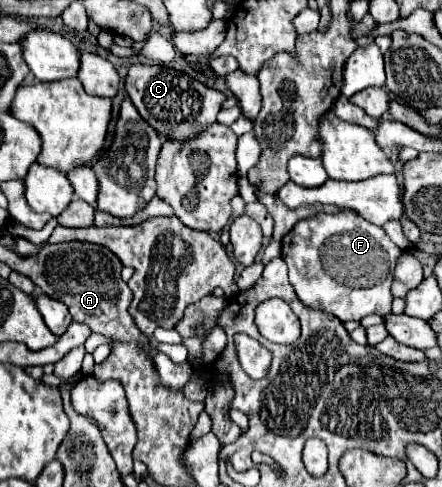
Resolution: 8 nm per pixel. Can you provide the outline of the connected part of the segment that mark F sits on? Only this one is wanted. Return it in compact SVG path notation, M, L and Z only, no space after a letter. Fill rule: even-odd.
M341 208L337 214L321 212L313 218L299 220L281 244L281 258L289 266L289 282L305 306L329 310L341 322L391 312L393 296L389 286L401 248L389 240L381 226L369 224L355 210ZM361 290L365 292L365 306L361 302Z

